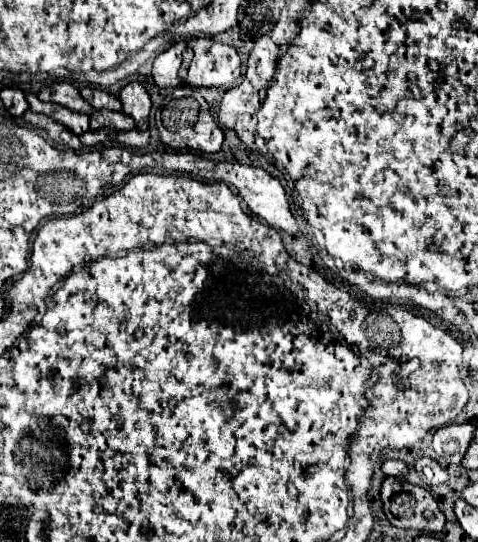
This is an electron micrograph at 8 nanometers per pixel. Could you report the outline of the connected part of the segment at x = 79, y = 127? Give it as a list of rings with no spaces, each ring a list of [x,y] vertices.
[[[34,94],[28,96],[28,104],[30,104],[30,110],[54,118],[56,122],[64,124],[68,130],[74,130],[74,134],[78,134],[78,136],[84,134],[86,130],[90,130],[90,118],[88,118],[86,114],[72,112],[72,110],[68,110],[68,108],[64,108],[64,106],[58,106],[58,104],[40,102],[38,96],[34,96]]]

